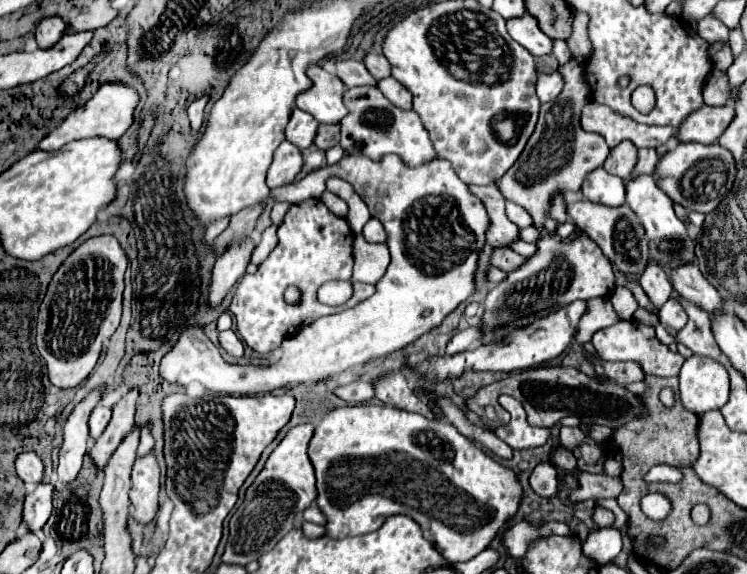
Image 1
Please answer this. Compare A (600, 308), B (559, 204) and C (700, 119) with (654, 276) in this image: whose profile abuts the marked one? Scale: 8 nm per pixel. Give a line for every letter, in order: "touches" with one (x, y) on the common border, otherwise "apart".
A: apart
B: apart
C: apart

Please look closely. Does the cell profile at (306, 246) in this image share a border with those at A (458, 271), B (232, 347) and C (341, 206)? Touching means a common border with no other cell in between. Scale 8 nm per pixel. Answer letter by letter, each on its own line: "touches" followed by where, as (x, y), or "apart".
A: touches (327, 315)
B: touches (241, 339)
C: touches (329, 209)

